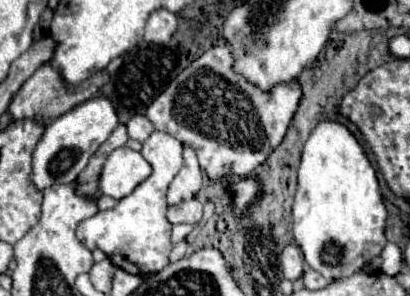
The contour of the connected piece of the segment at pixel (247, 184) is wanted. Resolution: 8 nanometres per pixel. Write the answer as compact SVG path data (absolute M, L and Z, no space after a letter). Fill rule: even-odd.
M254 178L240 180L240 182L236 182L236 184L230 184L228 188L230 188L230 192L234 194L234 196L232 196L232 204L234 204L234 214L236 214L238 218L242 216L244 208L246 208L252 200L256 200L256 198L260 196L260 186L258 186L258 182L256 182Z

